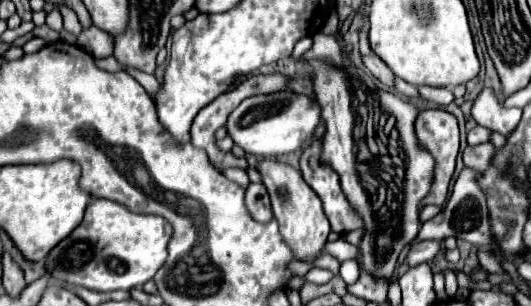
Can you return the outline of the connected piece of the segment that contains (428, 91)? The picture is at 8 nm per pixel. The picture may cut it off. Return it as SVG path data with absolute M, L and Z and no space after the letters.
M421 86L421 88L419 88L419 94L421 94L421 98L431 100L431 102L435 102L435 104L439 104L439 106L447 106L447 104L453 102L453 92L451 92L449 88Z

